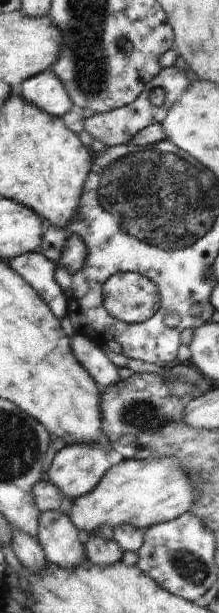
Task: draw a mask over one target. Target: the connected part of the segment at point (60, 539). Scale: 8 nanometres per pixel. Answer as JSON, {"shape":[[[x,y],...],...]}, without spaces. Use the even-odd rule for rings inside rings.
{"shape":[[[55,510],[40,512],[37,538],[50,564],[61,568],[77,568],[85,560],[82,533],[68,514]]]}

